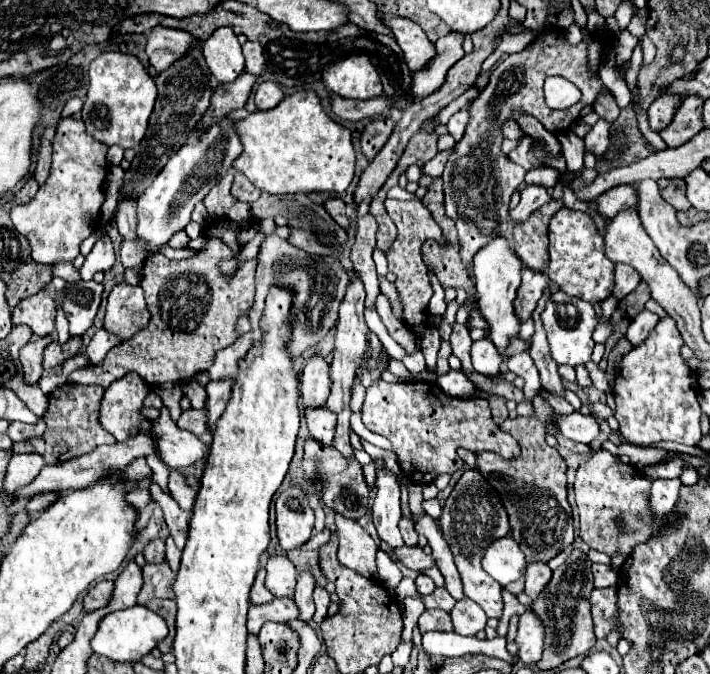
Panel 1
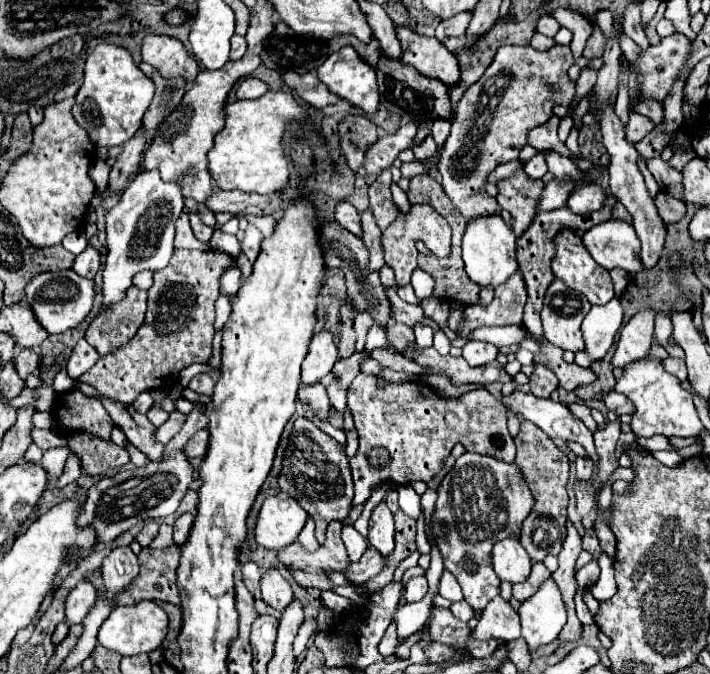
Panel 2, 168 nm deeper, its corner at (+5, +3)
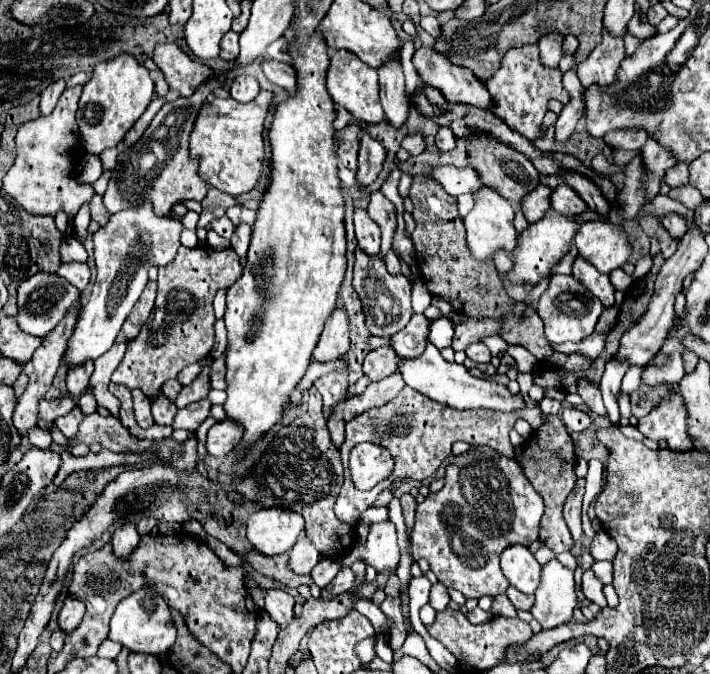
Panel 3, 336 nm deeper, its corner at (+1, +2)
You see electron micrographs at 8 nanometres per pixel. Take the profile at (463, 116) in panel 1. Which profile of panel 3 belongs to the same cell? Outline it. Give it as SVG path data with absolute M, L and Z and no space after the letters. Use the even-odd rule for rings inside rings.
M440 128L436 134L436 146L440 152L450 152L456 146L456 136L452 134L450 128Z

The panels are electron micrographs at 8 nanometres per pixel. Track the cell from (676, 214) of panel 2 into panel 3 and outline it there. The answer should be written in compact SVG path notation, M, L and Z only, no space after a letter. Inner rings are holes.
M674 212L670 216L664 216L662 224L664 224L664 228L670 232L670 236L674 240L680 240L684 236L684 232L686 232L686 220L682 220L680 216L674 216Z

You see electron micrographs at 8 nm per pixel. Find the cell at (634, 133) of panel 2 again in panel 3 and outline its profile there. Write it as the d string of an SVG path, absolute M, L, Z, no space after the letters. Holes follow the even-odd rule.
M614 130L608 132L602 140L610 146L610 148L618 148L618 150L640 150L646 144L646 132L626 132L626 130Z

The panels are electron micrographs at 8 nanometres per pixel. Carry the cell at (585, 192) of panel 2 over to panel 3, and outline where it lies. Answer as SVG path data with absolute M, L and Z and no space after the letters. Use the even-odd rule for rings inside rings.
M560 182L560 184L552 190L550 202L552 202L552 208L554 208L556 212L582 214L582 212L586 210L586 204L582 204L582 198L580 198L566 182Z

